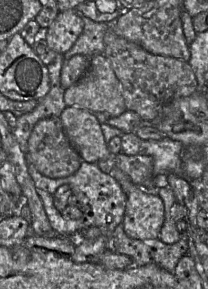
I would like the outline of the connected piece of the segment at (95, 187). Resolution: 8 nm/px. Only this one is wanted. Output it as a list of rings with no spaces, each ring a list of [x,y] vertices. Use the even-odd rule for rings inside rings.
[[[83,161],[80,168],[73,175],[58,179],[42,175],[31,163],[28,163],[28,170],[34,181],[35,187],[37,188],[47,218],[56,235],[72,236],[83,229],[94,226],[100,228],[103,231],[104,236],[111,237],[112,232],[118,224],[122,223],[127,202],[126,194],[123,192],[118,181],[110,174],[102,172],[97,163]],[[64,184],[71,187],[73,195],[75,195],[79,200],[79,208],[83,213],[79,219],[65,219],[61,215],[61,212],[59,212],[54,206],[53,195],[57,188]],[[109,215],[112,216],[111,222],[107,221],[107,216]]]

